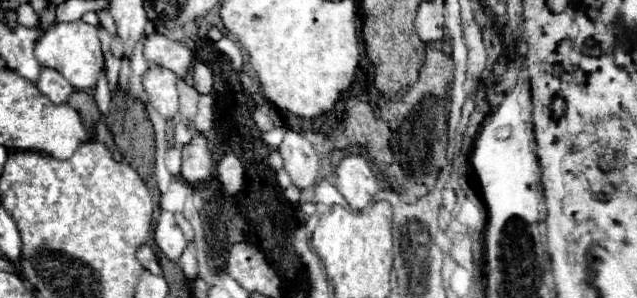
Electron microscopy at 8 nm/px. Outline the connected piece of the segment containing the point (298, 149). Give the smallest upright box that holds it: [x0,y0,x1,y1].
[277,129,321,189]

